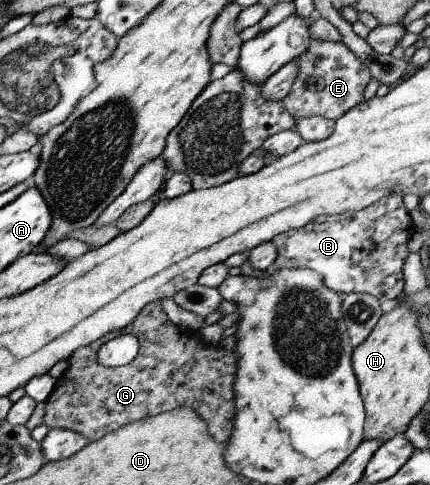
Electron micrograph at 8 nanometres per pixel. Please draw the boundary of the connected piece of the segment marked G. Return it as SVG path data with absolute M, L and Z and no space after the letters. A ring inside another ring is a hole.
M161 299L149 302L135 316L131 324L121 330L111 332L87 346L77 348L67 360L67 368L59 378L45 404L43 425L47 429L63 429L81 434L88 442L102 438L117 428L126 426L145 416L155 416L179 406L193 406L195 412L205 420L206 430L215 442L227 443L233 423L233 392L231 384L235 378L235 352L225 352L220 346L207 346L198 331L188 330L172 324L161 308ZM119 335L132 335L137 338L137 355L123 367L103 367L98 365L96 353L110 339Z

